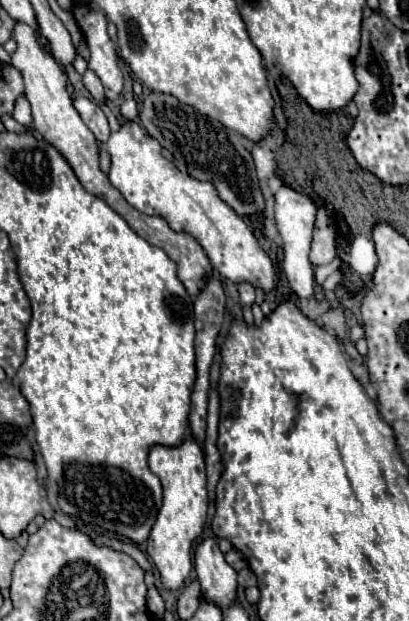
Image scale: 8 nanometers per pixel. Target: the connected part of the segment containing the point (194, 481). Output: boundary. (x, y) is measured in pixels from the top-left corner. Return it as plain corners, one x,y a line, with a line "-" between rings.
187,435
177,447
153,445
149,451
149,469
161,479
163,505
147,539
147,555
159,569
163,585
167,589
179,589
191,573
191,547
203,533
203,523
207,519
207,473
203,449
193,435

